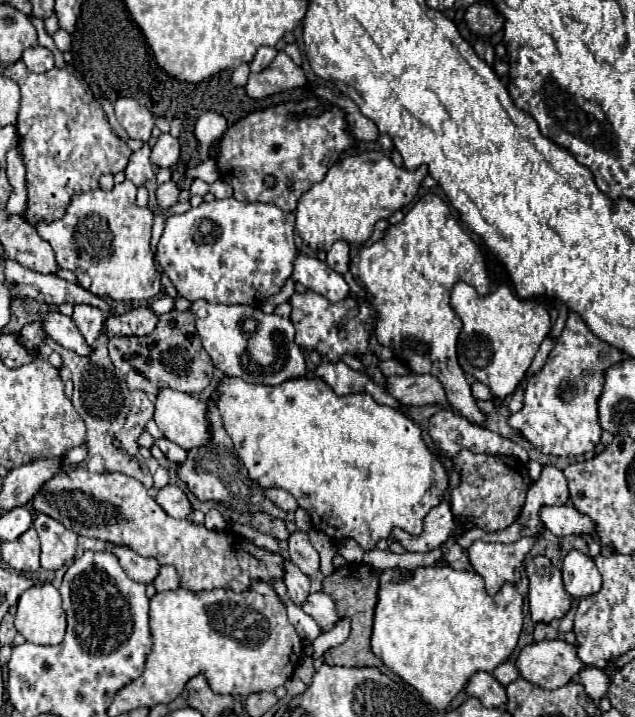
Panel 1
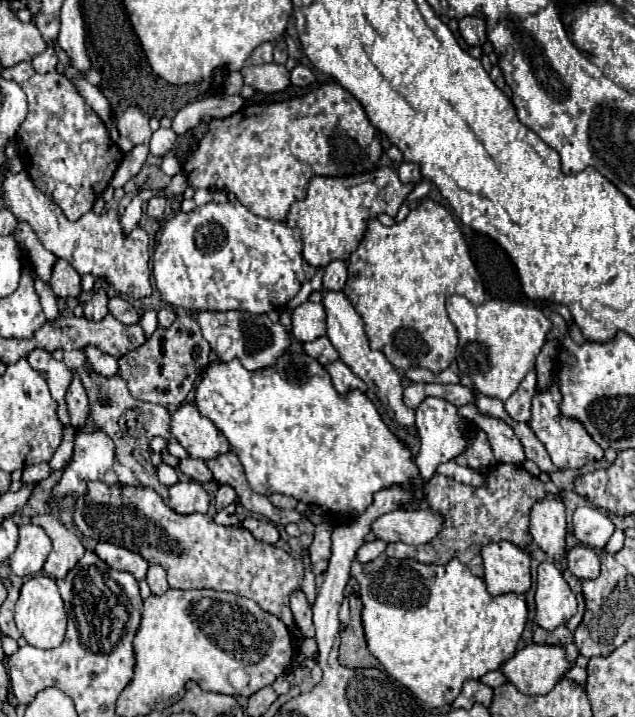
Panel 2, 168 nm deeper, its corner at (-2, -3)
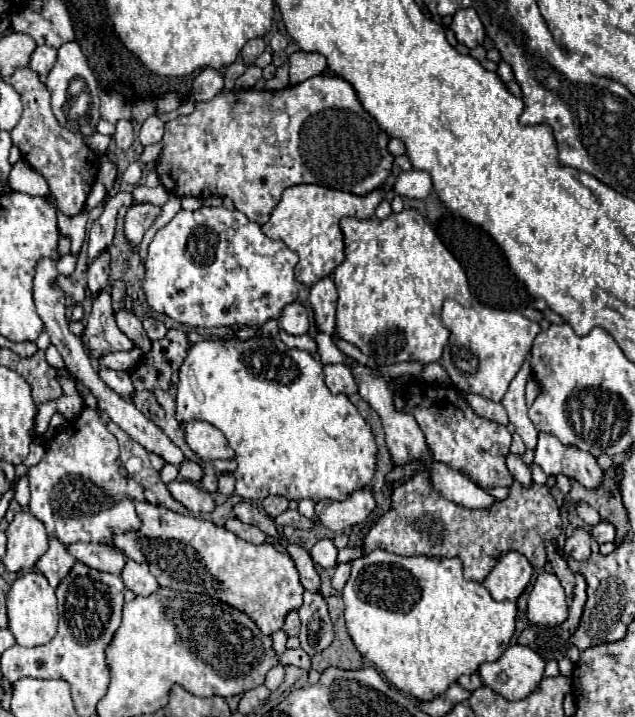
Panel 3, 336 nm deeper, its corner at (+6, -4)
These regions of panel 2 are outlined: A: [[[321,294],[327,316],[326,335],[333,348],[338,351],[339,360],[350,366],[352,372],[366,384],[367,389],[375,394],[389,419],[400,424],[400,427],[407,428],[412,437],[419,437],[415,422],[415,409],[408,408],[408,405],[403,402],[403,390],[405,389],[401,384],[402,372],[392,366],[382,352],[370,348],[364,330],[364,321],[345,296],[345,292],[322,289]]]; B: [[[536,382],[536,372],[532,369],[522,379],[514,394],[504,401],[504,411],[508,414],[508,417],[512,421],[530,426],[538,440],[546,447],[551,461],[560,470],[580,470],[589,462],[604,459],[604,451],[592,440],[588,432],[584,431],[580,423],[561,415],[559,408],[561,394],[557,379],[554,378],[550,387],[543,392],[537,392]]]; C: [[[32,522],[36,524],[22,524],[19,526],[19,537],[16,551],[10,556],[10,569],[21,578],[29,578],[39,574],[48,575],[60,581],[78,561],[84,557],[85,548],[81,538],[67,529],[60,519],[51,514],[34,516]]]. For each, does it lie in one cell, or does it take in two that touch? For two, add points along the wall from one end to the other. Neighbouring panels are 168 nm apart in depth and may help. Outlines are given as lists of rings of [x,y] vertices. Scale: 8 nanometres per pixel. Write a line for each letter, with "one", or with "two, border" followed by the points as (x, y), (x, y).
A: one
B: two, border (537, 392), (531, 400), (529, 424)
C: two, border (36, 524), (44, 530), (52, 546), (43, 564), (42, 573)

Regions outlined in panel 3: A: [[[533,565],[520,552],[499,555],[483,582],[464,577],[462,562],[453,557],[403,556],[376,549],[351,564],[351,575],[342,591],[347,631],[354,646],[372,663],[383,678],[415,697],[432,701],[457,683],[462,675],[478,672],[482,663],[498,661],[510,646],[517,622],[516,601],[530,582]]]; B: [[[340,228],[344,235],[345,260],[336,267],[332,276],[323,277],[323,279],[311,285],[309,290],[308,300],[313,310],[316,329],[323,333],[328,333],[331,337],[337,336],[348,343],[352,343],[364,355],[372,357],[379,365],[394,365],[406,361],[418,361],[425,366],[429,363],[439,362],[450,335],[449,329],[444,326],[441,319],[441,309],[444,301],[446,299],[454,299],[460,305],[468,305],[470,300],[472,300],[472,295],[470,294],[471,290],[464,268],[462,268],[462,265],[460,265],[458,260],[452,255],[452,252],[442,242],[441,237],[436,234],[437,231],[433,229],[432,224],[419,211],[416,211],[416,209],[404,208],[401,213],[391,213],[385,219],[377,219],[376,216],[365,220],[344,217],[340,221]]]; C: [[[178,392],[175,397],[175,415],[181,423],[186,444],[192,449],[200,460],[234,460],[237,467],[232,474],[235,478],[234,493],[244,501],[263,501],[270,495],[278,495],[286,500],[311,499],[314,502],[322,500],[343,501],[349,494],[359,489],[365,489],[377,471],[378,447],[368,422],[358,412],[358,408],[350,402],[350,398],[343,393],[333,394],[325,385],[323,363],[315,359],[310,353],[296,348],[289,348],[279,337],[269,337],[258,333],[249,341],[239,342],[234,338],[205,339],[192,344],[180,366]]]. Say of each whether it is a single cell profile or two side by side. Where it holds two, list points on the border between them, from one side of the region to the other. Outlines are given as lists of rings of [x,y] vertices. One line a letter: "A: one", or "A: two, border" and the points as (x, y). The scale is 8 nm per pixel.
A: two, border (482, 582), (481, 584), (494, 599), (503, 600), (508, 598), (515, 602)
B: two, border (332, 276), (331, 279), (337, 291), (335, 313), (335, 332), (337, 335)
C: two, border (181, 424), (192, 420), (204, 420), (213, 424), (223, 434), (233, 451), (233, 459)

